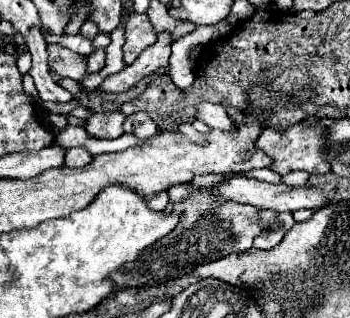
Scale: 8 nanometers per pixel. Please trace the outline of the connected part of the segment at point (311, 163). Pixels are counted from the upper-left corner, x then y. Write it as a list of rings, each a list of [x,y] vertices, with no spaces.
[[[302,121],[294,127],[280,131],[272,131],[272,129],[264,129],[256,141],[256,149],[264,151],[268,157],[272,157],[272,165],[270,169],[286,175],[290,171],[308,171],[308,173],[316,173],[316,175],[326,175],[330,171],[330,165],[324,159],[324,147],[326,147],[326,137],[324,129],[320,129],[318,125],[308,125],[308,121]]]

